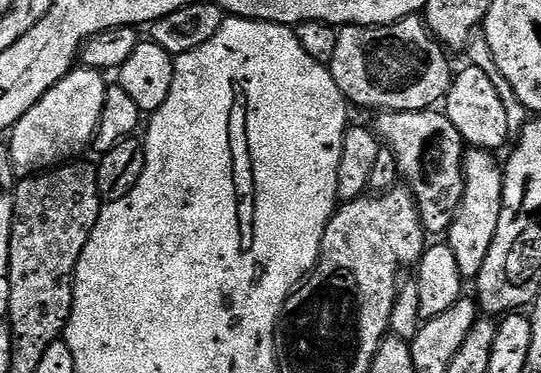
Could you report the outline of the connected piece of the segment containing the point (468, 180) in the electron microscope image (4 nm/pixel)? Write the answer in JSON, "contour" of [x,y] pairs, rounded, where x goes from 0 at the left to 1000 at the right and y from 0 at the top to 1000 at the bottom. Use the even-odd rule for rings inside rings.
{"contour":[[[867,397],[858,416],[858,520],[850,560],[835,590],[824,627],[824,651],[839,673],[847,727],[860,748],[878,748],[906,684],[906,651],[921,619],[921,587],[928,566],[932,520],[932,458],[926,434],[917,434],[919,413],[900,399]]]}

